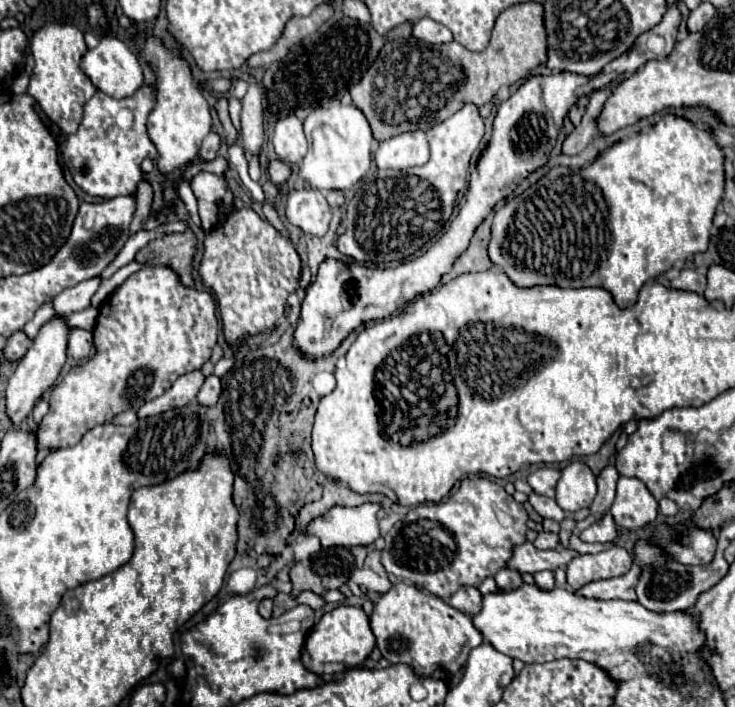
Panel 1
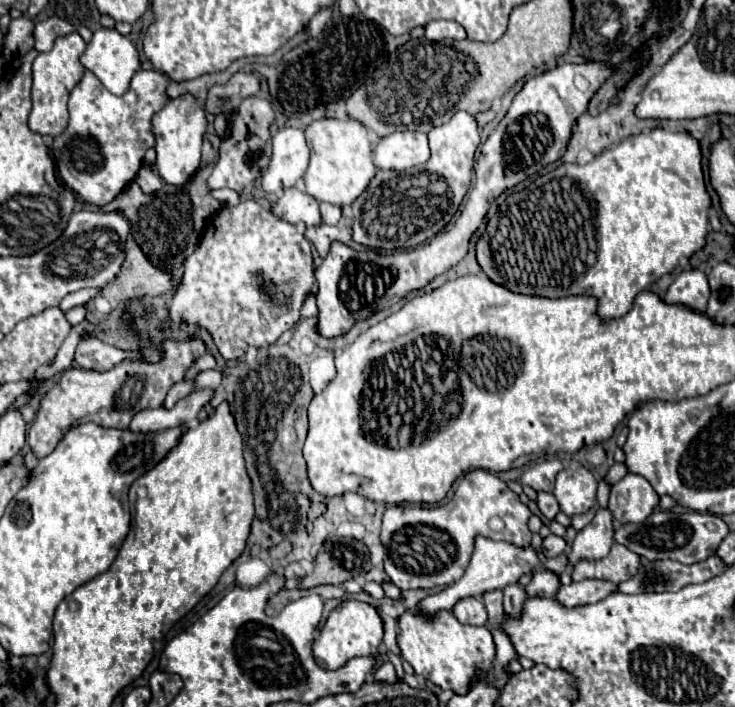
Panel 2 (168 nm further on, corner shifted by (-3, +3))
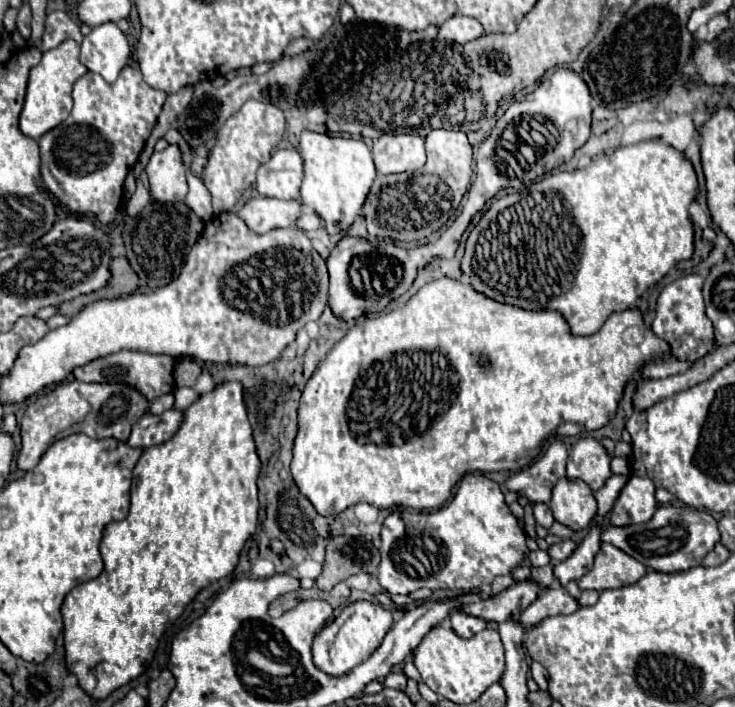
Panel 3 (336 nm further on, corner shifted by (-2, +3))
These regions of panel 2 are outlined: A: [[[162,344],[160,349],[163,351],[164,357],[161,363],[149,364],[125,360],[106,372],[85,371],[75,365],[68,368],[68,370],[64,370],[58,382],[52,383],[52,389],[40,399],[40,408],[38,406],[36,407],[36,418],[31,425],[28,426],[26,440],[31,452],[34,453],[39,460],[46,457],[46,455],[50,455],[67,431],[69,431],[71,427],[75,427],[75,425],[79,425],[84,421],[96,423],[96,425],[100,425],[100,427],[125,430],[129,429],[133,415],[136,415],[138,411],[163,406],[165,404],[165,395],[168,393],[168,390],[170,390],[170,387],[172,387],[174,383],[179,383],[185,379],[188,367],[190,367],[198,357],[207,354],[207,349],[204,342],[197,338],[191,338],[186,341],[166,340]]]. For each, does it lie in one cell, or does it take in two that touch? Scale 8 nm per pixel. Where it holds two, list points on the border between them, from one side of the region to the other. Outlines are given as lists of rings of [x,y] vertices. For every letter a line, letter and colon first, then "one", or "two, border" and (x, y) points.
A: one

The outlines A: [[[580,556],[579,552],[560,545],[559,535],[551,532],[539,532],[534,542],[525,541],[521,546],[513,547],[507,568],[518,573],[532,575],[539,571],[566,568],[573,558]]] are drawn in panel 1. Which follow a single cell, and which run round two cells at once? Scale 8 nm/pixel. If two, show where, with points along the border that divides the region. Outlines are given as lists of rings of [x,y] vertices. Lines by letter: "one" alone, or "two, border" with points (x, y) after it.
A: two, border (532, 542), (538, 549), (555, 549), (561, 546)

